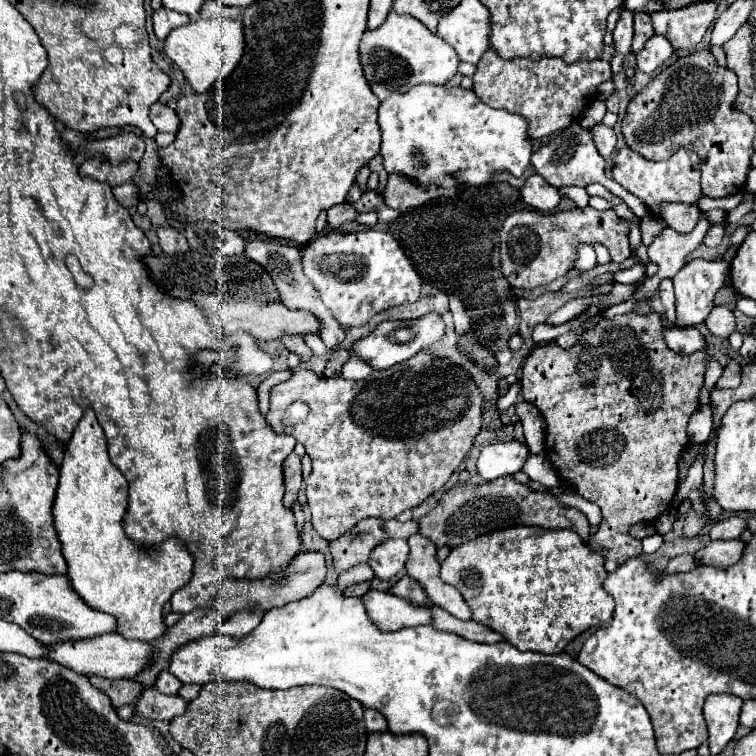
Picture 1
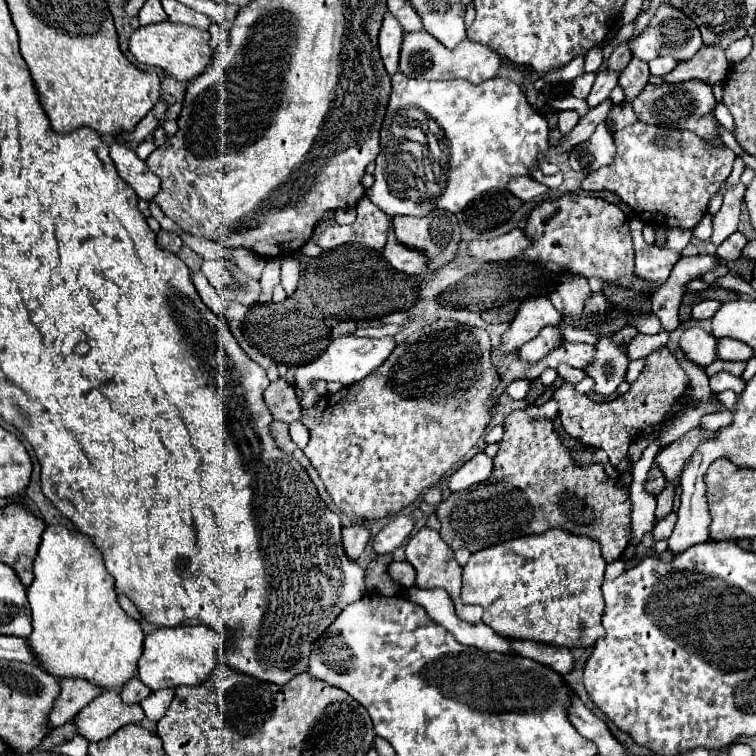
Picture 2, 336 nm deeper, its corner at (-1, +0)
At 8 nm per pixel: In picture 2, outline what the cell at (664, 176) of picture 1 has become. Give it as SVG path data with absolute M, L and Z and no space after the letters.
M635 123L621 131L615 131L613 141L617 147L615 159L609 165L587 175L581 183L581 187L585 191L617 193L623 203L627 203L647 225L651 225L655 229L673 229L673 227L693 229L701 221L701 217L707 213L711 195L729 177L733 163L735 163L735 153L731 149L727 149L723 143L709 147L691 131L663 129L663 127L647 125L647 123Z

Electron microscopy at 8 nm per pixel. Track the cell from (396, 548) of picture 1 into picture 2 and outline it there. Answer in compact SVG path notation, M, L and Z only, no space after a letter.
M399 515L393 517L375 537L373 537L373 551L377 555L385 555L385 553L393 553L403 541L405 537L409 537L413 531L413 519Z

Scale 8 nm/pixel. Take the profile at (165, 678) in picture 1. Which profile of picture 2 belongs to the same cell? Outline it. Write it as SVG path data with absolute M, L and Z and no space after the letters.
M137 675L131 679L131 683L125 685L125 689L121 689L121 699L125 703L141 703L149 695L151 695L151 689L145 687L145 683L141 683L141 679L137 679Z

